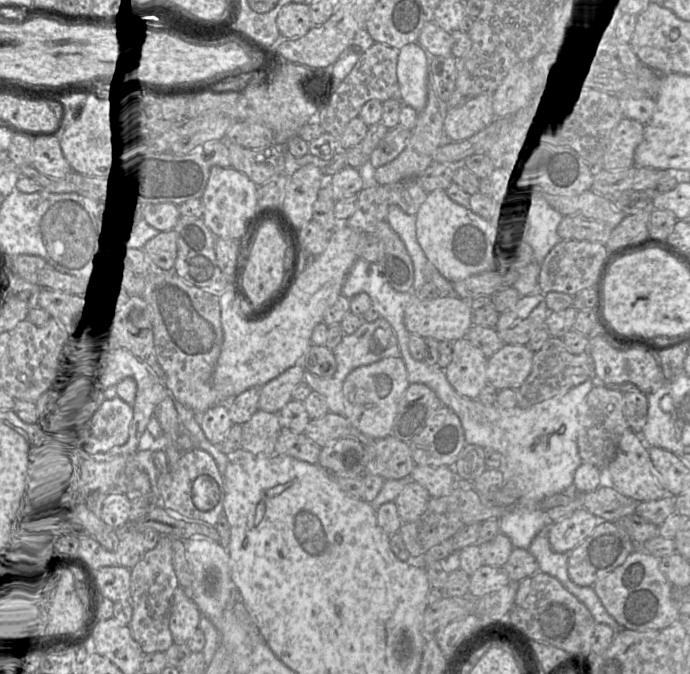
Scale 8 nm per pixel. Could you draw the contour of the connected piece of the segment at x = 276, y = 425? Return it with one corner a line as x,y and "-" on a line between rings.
259,409
242,425
241,449
256,456
275,455
275,445
282,429
277,414

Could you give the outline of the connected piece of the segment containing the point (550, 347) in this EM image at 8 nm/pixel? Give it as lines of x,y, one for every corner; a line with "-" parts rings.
550,337
541,349
534,353
532,369
527,379
519,388
515,389
517,405
521,408
529,408
561,395
592,377
593,362
587,352
572,354
566,349
561,338

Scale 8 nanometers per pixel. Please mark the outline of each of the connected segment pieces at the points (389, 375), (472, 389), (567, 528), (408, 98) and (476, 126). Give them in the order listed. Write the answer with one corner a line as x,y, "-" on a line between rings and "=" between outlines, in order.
401,357
384,358
357,367
343,382
343,416
362,434
374,440
390,436
399,400
409,384
406,366
=
465,336
454,341
450,363
444,368
445,375
461,396
477,399
487,381
488,358
=
585,508
575,511
570,517
552,522
547,528
547,538
552,549
558,553
569,553
603,520
=
412,43
399,49
397,80
400,101
418,112
422,111
428,98
428,55
418,44
=
485,92
448,110
444,134
452,141
463,141
485,129
495,118
493,93

